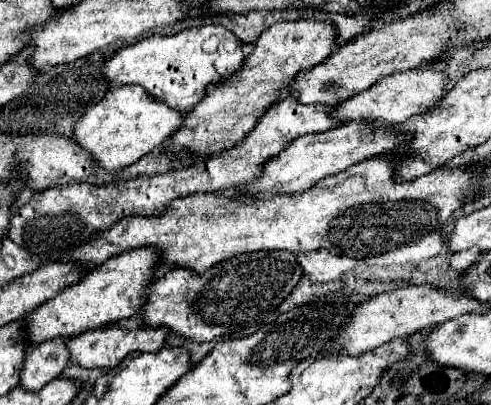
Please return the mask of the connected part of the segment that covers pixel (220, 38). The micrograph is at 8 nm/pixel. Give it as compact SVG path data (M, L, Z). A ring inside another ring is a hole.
M207 25L207 27L193 27L185 29L177 35L151 35L147 39L141 39L133 45L125 45L119 51L115 51L111 57L103 61L103 77L107 81L115 81L115 85L141 85L151 97L167 103L169 107L177 111L189 111L193 105L201 101L205 95L205 87L209 83L223 81L243 65L243 51L241 41L223 25Z

